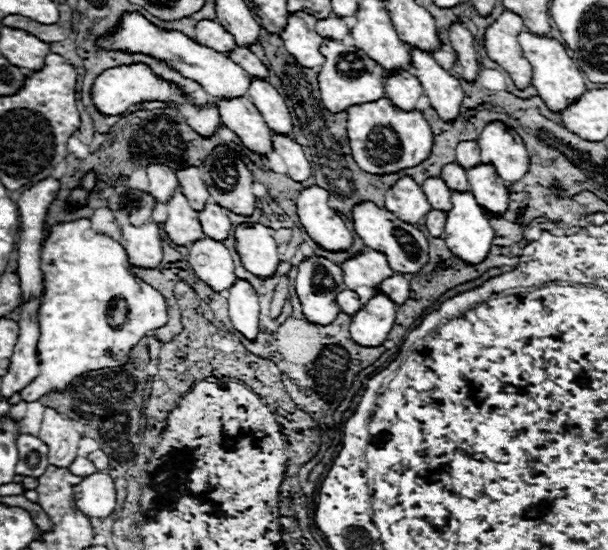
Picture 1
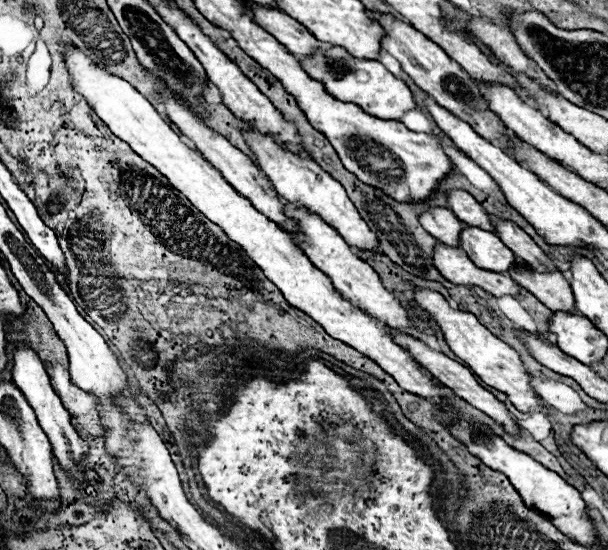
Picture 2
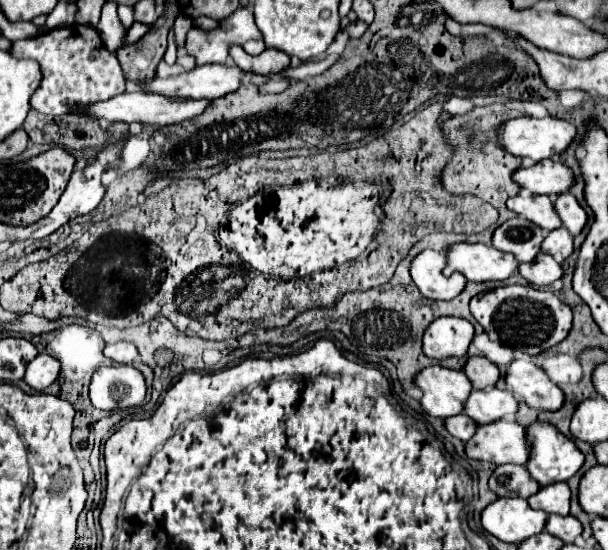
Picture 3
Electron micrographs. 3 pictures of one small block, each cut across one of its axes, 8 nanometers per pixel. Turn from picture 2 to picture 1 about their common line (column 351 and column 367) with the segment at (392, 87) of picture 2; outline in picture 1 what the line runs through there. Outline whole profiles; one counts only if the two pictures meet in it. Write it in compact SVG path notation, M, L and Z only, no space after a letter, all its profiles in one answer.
M324 38L320 44L320 52L326 58L326 62L322 64L318 72L318 84L320 84L324 108L328 108L330 112L342 112L350 106L376 102L386 96L384 86L382 86L384 68L378 62L374 62L370 56L366 56L360 48L346 46L340 40Z

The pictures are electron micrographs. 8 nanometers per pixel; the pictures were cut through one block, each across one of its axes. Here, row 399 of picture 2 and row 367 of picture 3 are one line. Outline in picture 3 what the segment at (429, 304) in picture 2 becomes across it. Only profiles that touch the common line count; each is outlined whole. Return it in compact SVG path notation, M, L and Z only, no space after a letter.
M514 360L504 374L504 382L516 400L526 402L530 408L558 410L564 402L564 392L530 360Z

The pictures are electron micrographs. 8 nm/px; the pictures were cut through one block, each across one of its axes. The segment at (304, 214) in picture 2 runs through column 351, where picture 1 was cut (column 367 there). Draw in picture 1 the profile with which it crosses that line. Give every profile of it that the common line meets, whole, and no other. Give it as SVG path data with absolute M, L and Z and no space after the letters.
M362 250L350 260L342 262L340 268L346 288L352 288L360 296L362 304L376 294L384 276L392 276L386 256L378 250Z

